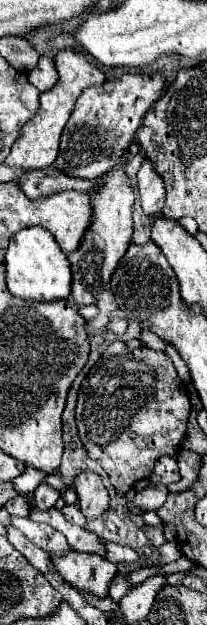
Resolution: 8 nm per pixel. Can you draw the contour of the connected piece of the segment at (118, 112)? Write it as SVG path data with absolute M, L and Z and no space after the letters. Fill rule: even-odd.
M124 73L120 77L104 81L102 85L84 89L74 105L70 121L62 131L60 153L54 161L54 167L62 169L62 173L66 173L68 177L88 181L94 181L108 173L134 141L144 113L162 95L164 81L166 79L162 75Z

